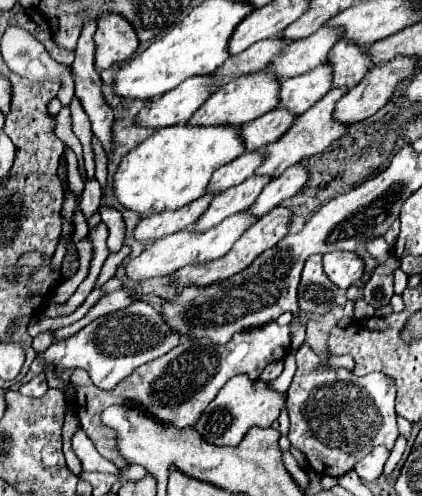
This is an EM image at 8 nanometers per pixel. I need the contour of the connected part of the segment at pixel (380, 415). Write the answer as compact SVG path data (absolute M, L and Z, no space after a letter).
M303 343L295 353L297 373L287 391L287 411L291 417L289 441L299 449L311 469L319 475L341 477L351 471L373 447L385 445L393 449L399 431L395 421L395 383L381 373L357 377L347 369L323 371L315 369L321 357Z

